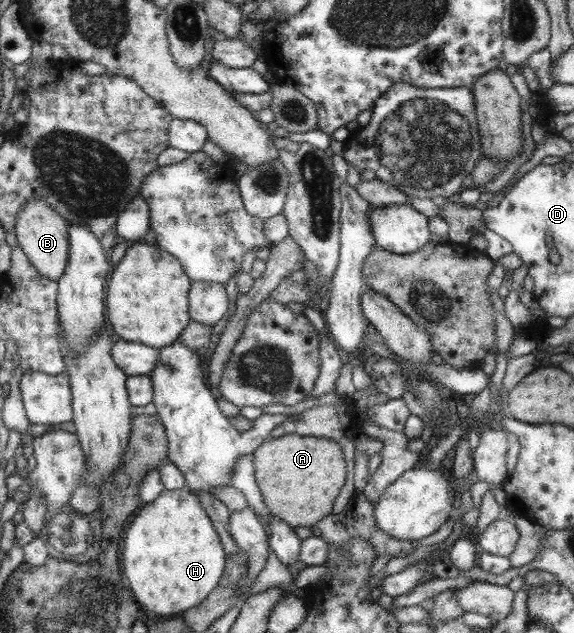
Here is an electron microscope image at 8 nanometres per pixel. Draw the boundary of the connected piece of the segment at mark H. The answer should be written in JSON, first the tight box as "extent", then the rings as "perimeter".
{"extent":[122,489,226,617],"perimeter":[[[188,489],[162,491],[153,502],[139,508],[126,528],[123,541],[122,567],[126,567],[128,587],[134,591],[134,599],[138,599],[146,611],[152,611],[158,617],[183,613],[197,606],[218,586],[225,573],[226,557],[220,536],[200,500]]]}

